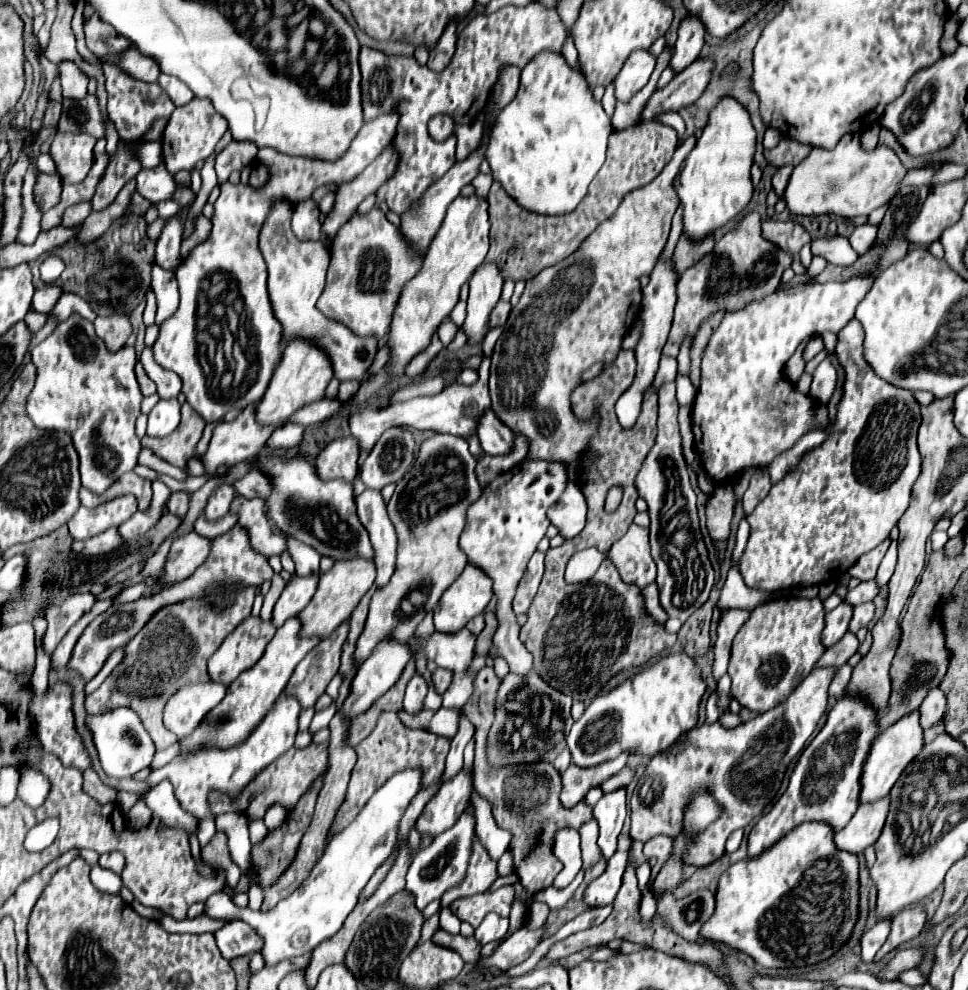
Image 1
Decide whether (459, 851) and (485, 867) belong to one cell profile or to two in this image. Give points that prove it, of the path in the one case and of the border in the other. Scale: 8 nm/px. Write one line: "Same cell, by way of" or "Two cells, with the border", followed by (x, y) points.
Two cells, with the border (440, 899), (445, 892), (460, 886), (462, 879), (465, 879), (470, 853), (473, 851), (474, 837), (476, 837)

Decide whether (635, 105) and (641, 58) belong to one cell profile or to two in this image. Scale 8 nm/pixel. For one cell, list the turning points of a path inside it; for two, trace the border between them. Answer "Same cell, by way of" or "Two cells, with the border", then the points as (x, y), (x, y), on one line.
Two cells, with the border (618, 101), (629, 102), (647, 84), (655, 69), (656, 57)

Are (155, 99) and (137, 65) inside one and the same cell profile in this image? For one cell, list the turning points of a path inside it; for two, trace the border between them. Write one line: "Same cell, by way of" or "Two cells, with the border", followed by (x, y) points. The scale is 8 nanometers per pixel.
Two cells, with the border (119, 66), (125, 72), (132, 74), (135, 78), (138, 78), (143, 82), (157, 84)

